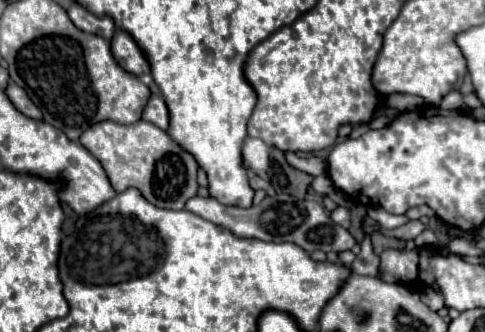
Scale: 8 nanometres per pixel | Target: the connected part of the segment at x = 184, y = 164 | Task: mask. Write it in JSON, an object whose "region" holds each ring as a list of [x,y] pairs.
{"region":[[[110,120],[98,122],[82,132],[80,144],[102,164],[116,192],[134,186],[148,202],[170,210],[182,210],[186,200],[196,196],[198,164],[194,156],[176,144],[164,130],[158,130],[158,126],[146,120],[128,126]]]}

